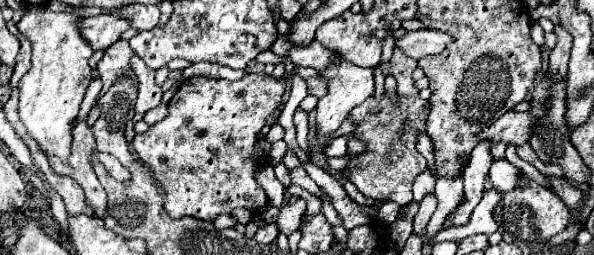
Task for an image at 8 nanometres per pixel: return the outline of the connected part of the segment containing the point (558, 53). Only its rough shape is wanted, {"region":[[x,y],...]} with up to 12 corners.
{"region":[[554,26],[556,46],[550,52],[551,72],[567,74],[572,36]]}

